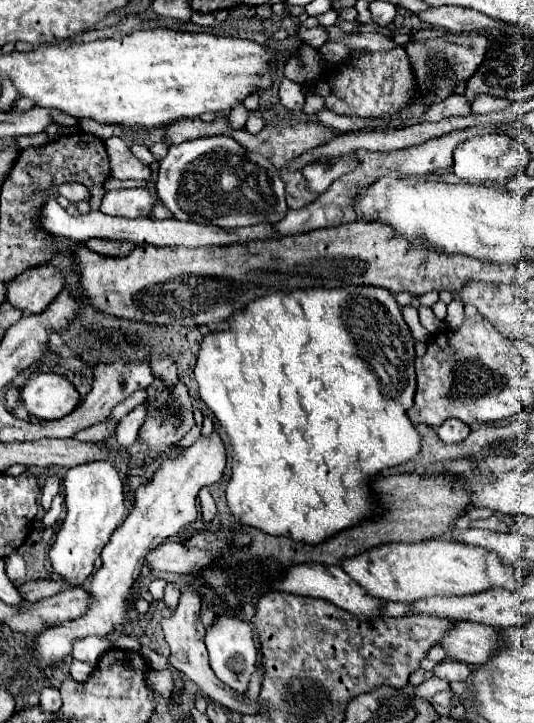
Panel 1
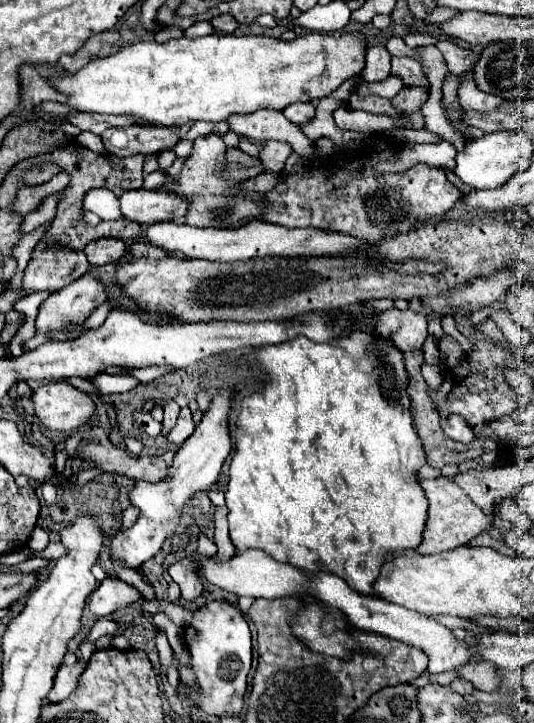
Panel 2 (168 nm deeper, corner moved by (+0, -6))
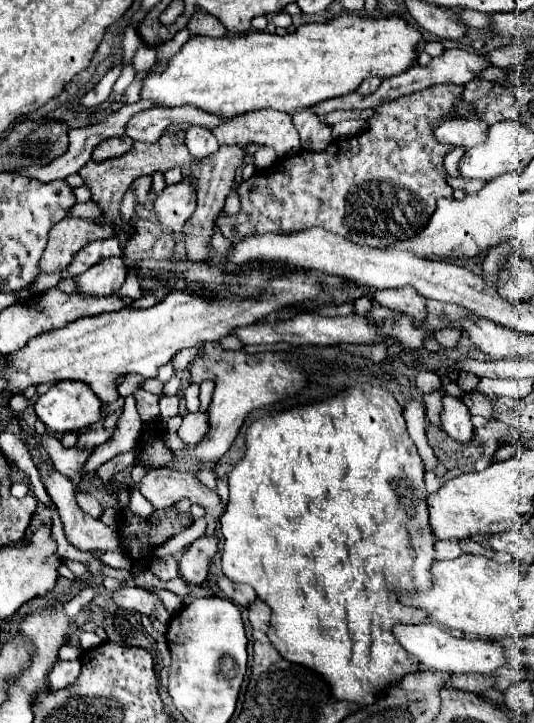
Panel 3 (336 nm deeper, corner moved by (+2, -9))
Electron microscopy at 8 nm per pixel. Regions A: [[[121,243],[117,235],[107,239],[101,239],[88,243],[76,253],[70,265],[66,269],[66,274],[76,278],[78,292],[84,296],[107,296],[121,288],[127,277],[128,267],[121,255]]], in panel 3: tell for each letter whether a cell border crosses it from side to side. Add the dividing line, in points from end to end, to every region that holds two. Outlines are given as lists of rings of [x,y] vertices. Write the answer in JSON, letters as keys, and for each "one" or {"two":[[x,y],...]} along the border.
{"A":{"two":[[118,257],[111,256],[102,259],[76,278]]}}

